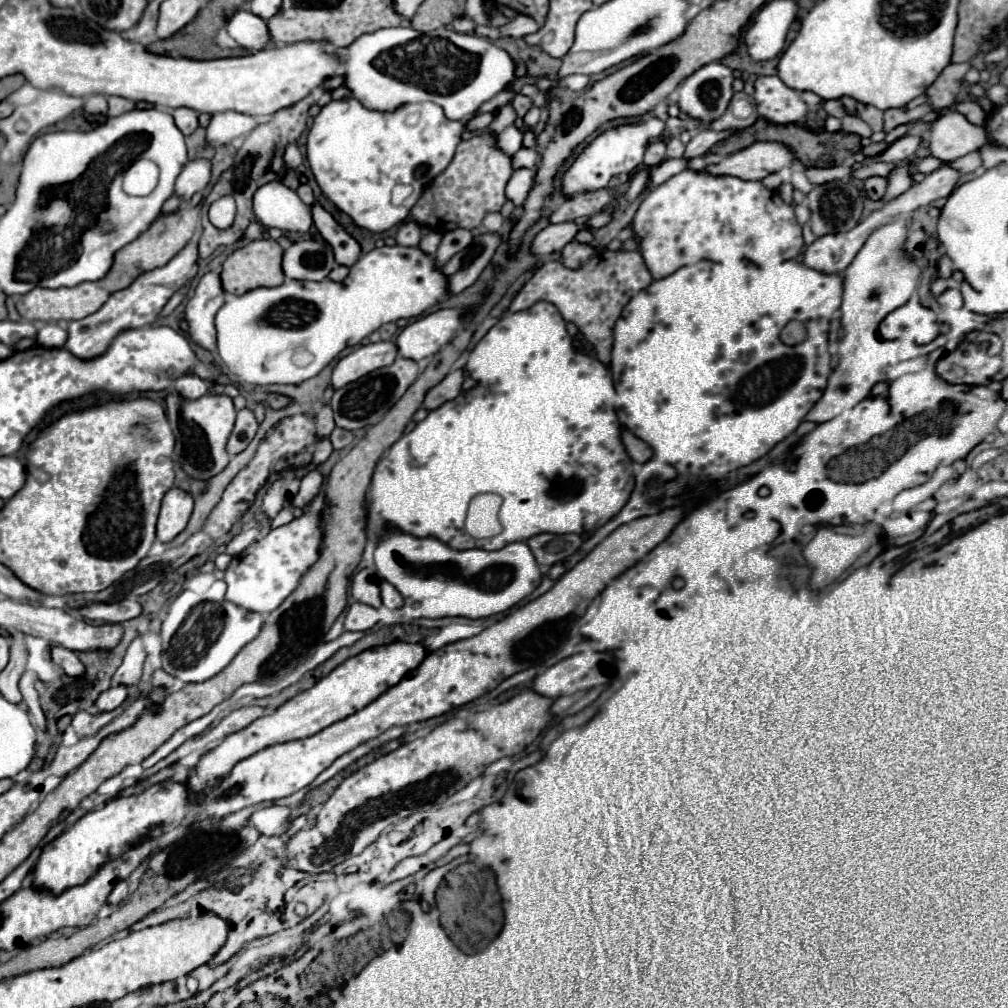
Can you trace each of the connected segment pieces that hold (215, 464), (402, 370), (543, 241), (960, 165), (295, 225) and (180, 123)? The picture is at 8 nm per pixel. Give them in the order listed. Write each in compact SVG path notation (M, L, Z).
M169 393L165 399L167 417L171 421L173 433L177 437L175 461L183 465L183 471L195 479L211 479L229 463L225 443L231 435L235 423L233 399L227 395L203 395L195 401L185 399L181 393Z
M397 357L391 365L375 369L367 375L363 375L359 381L353 381L351 385L345 385L337 389L331 397L331 407L335 415L335 425L347 431L359 431L367 429L383 419L383 415L403 397L403 393L409 389L409 385L417 379L417 363L411 359Z
M573 221L549 225L541 233L537 233L531 249L533 249L535 255L547 255L547 253L553 253L553 251L561 251L567 243L571 243L575 239L579 229L581 227Z
M975 151L975 153L969 153L969 155L965 155L965 157L959 157L959 159L951 161L949 165L951 165L955 171L959 171L961 175L967 175L967 173L973 173L977 167L981 167L981 165L983 165L983 159L981 159L979 151Z
M271 181L255 191L253 213L265 227L277 227L291 235L307 235L313 225L309 205L281 181Z
M179 107L179 109L173 109L171 115L173 115L173 119L175 119L177 129L179 129L183 135L191 135L191 133L199 127L199 123L197 123L197 111L193 111L193 109Z

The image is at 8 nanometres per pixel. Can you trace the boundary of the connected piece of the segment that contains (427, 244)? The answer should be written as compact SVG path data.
M431 231L431 233L423 235L423 239L421 239L421 243L419 243L419 249L421 249L423 253L427 253L427 255L435 255L435 251L437 251L437 247L439 247L439 241L441 241L441 235Z

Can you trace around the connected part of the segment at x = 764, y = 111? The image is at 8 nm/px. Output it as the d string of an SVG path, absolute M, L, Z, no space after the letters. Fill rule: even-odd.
M757 77L755 103L761 117L779 125L801 123L809 111L799 93L787 87L779 77Z

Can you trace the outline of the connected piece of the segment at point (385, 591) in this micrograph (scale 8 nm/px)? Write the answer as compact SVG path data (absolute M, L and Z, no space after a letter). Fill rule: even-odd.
M387 581L381 583L381 601L383 601L383 605L389 607L389 609L399 609L399 607L403 607L403 597L401 597L401 593L399 593L391 583L387 583Z

